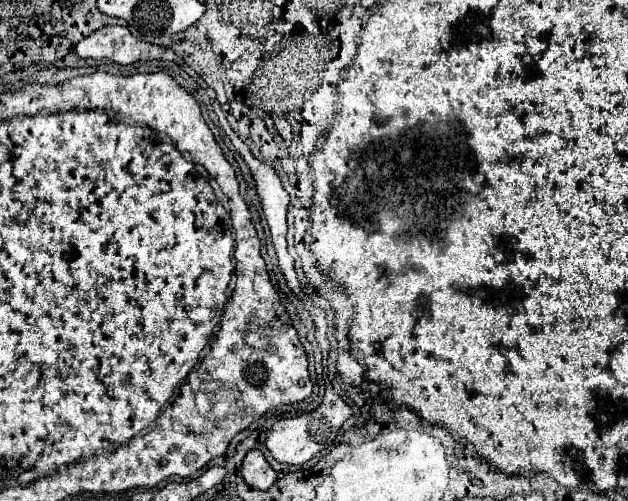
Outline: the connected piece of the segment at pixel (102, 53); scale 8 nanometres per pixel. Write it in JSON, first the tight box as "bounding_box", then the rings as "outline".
{"bounding_box":[75,27,155,65],"outline":[[[101,27],[79,41],[75,51],[85,59],[109,59],[119,65],[155,59],[155,45],[135,39],[127,27]]]}

